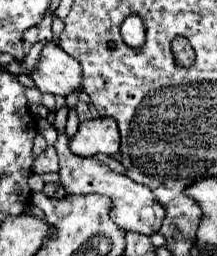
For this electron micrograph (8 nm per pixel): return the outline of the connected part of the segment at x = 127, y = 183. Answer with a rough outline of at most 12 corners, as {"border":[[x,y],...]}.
{"border":[[59,132],[59,182],[69,194],[105,194],[119,228],[151,236],[165,208],[153,192]]}

